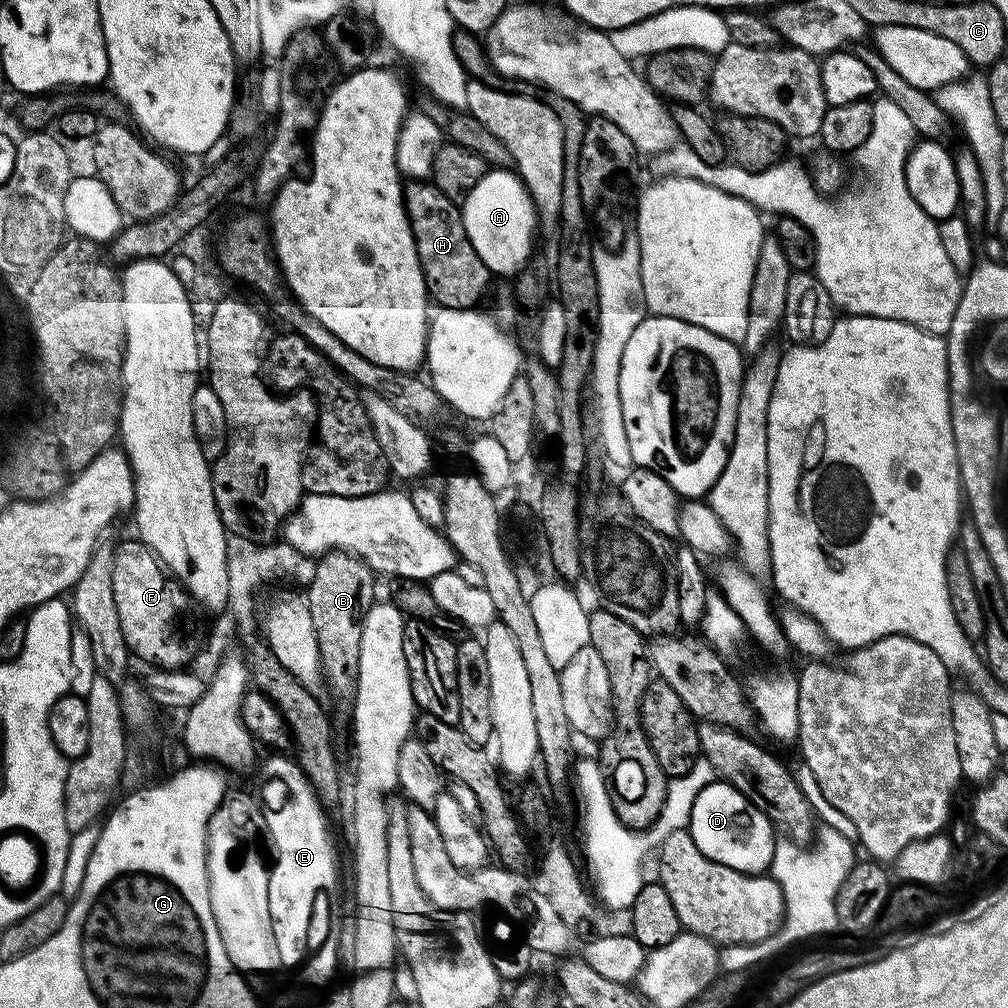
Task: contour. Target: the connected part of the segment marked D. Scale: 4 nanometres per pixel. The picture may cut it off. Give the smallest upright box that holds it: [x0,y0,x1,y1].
[687,784,778,874]

